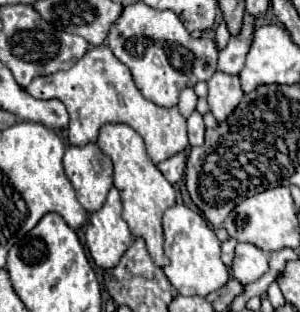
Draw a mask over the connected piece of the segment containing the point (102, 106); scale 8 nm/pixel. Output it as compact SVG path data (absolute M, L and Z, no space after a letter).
M105 44L87 50L85 56L69 70L35 78L27 86L27 90L35 98L59 98L67 106L71 116L69 142L73 146L85 146L89 142L95 142L99 128L107 122L123 122L141 134L147 146L147 154L155 164L189 148L185 134L185 118L181 116L179 108L163 108L143 98L143 94L137 90L133 82L131 70L125 64L121 64Z

